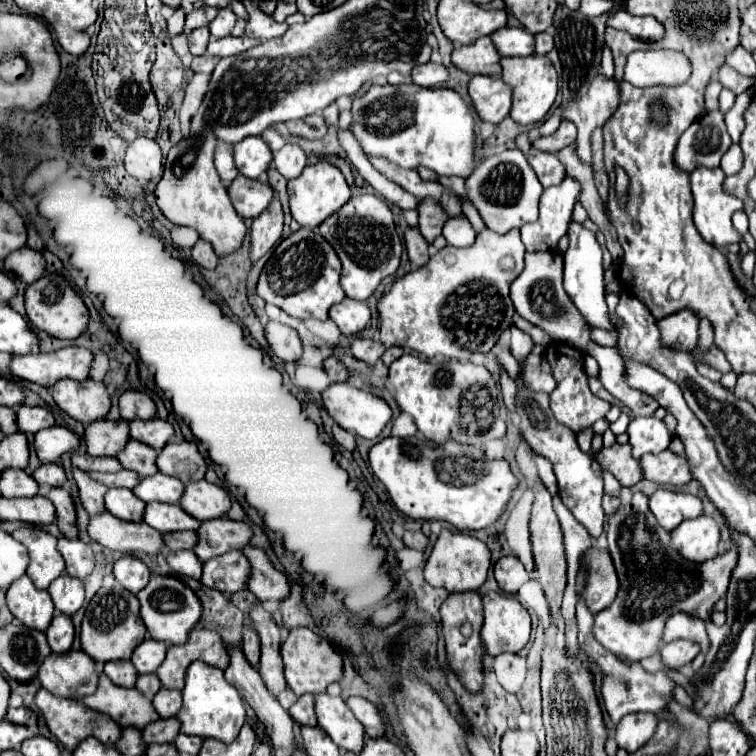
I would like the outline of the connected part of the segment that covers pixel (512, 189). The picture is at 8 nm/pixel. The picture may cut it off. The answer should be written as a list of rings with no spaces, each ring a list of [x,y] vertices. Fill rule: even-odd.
[[[514,149],[486,157],[466,179],[466,195],[478,209],[488,229],[496,233],[508,233],[510,229],[538,219],[538,199],[542,195],[542,185],[528,165],[524,153]]]

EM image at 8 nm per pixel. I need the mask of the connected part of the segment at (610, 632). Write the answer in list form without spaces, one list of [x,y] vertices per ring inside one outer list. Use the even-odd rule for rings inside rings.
[[[634,493],[630,505],[618,509],[616,515],[608,519],[606,533],[608,549],[620,579],[620,591],[610,607],[596,613],[592,631],[608,651],[626,655],[629,663],[639,661],[643,665],[643,660],[648,659],[656,662],[655,668],[644,665],[646,672],[655,674],[663,669],[661,658],[655,658],[655,654],[662,643],[666,619],[682,611],[696,615],[702,621],[710,621],[714,603],[728,589],[730,573],[736,565],[736,547],[704,563],[682,559],[670,549],[670,533],[666,533],[648,511],[648,497],[644,493]]]

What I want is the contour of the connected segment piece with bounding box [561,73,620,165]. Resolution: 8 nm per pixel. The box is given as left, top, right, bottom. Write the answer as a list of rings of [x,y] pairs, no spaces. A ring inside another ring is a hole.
[[[598,73],[586,95],[578,96],[563,110],[561,119],[570,119],[577,127],[577,155],[592,165],[592,131],[602,127],[620,103],[620,83],[614,77]]]

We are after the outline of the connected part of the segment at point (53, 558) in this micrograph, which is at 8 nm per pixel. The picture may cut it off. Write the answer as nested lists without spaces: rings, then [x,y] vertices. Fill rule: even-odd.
[[[24,527],[12,533],[12,537],[26,545],[30,553],[28,577],[34,581],[38,589],[46,589],[58,575],[64,573],[64,559],[56,549],[56,537],[38,529],[38,527]]]

